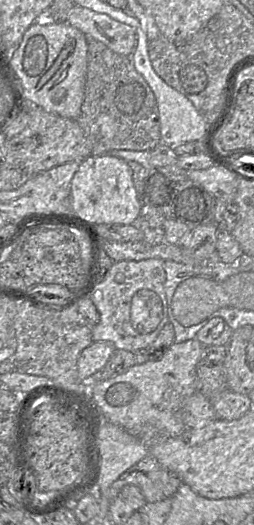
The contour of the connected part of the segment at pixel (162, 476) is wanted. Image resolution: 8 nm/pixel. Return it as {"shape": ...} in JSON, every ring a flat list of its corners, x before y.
{"shape":[[152,455,125,471,110,486,110,504,123,487,133,485,140,488,147,503,171,499,182,484,175,473,164,468]]}

